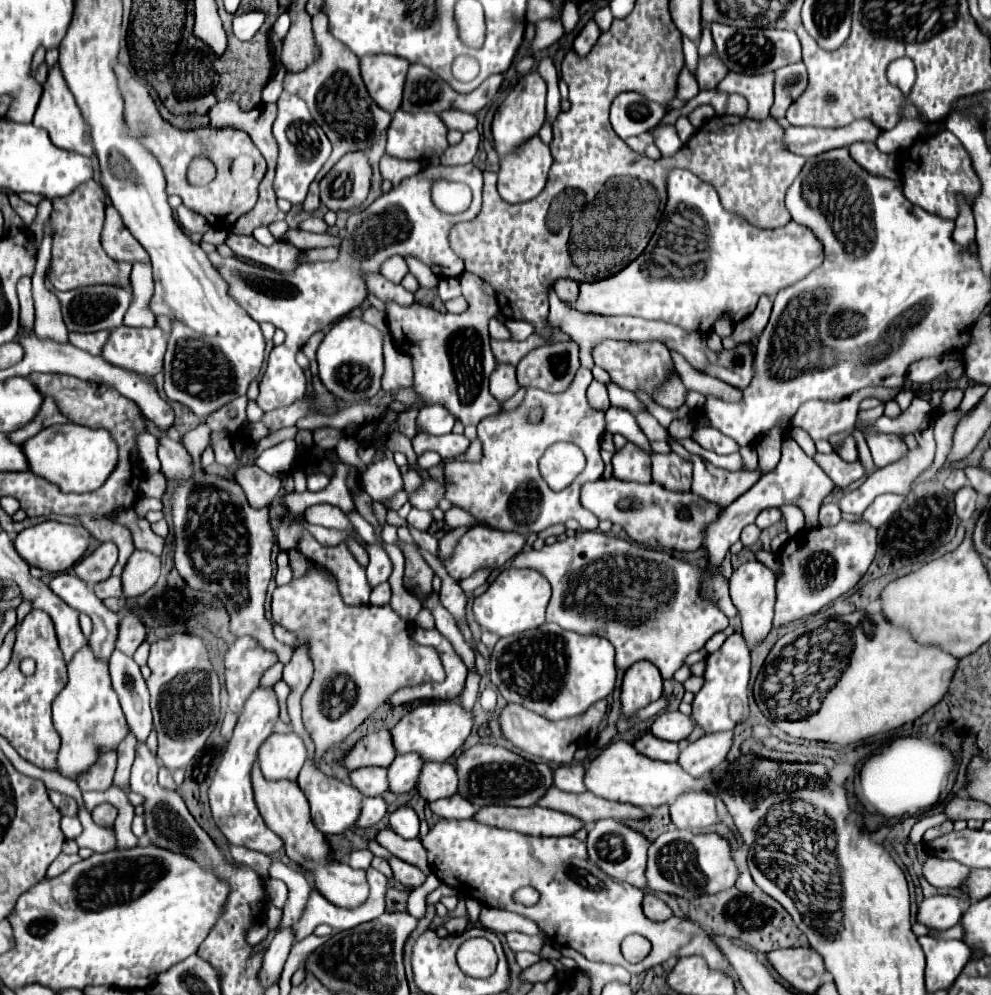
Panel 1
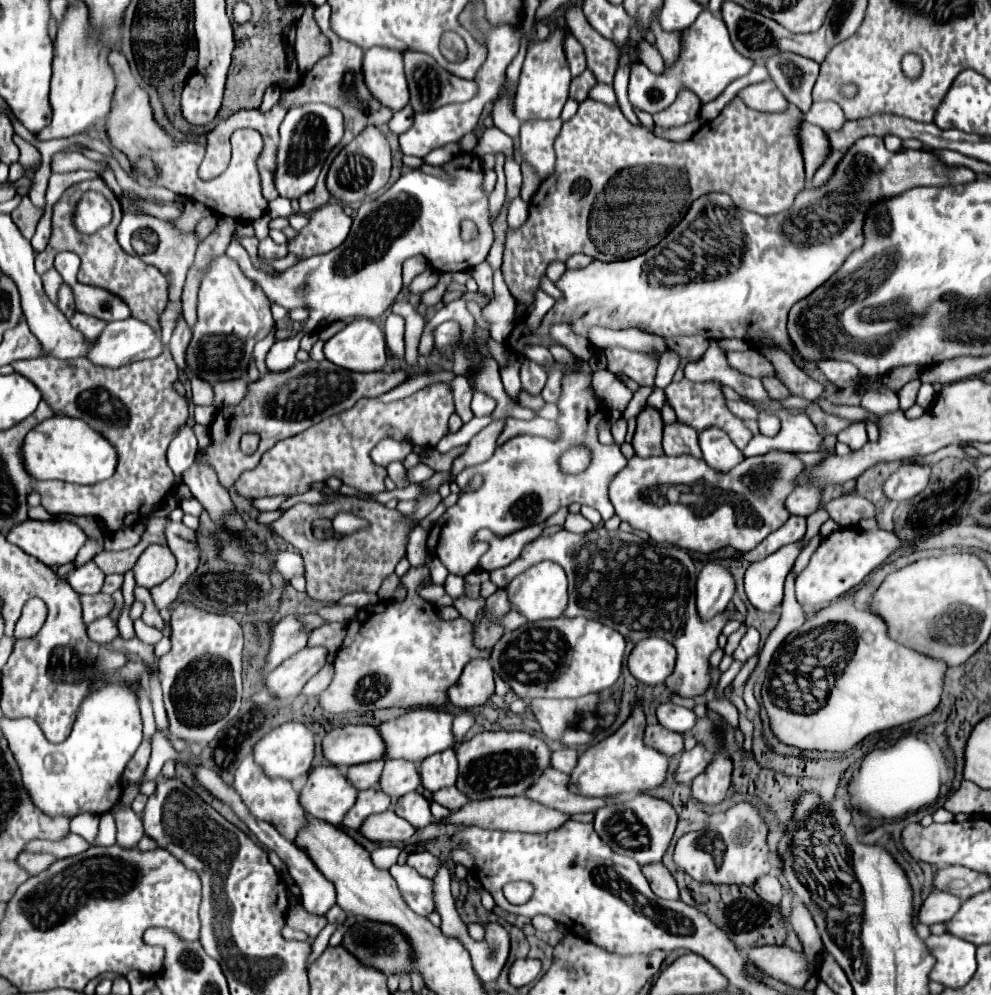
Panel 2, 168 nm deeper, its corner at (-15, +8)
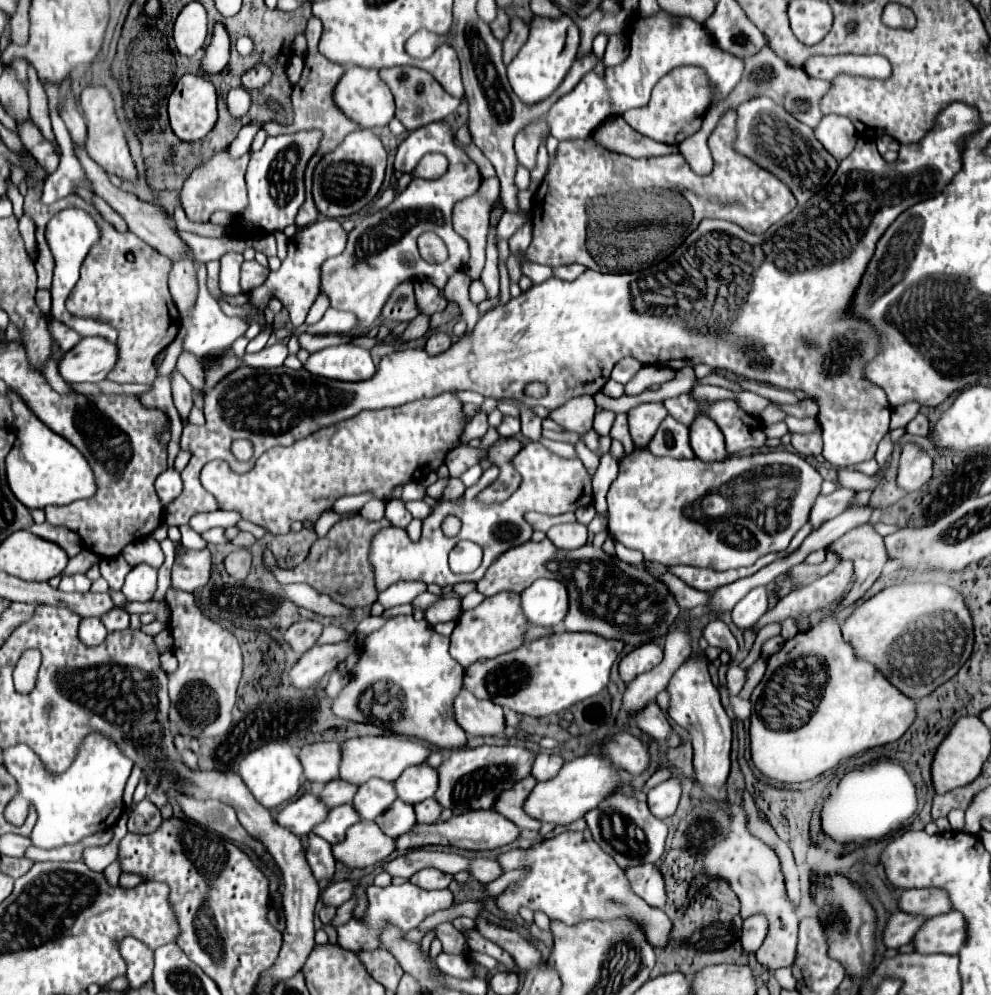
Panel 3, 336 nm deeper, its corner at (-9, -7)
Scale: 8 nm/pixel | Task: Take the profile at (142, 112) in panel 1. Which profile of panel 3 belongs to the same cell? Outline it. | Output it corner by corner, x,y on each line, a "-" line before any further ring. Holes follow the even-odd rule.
94,85
86,87
80,95
80,103
84,109
84,117
88,121
88,141
86,141
86,151
88,155
108,173
116,173
120,179
128,179
130,183
138,181
138,169
134,165
134,159
128,149
128,141
124,135
124,129
120,125
120,119
116,115
114,99
112,93
104,85

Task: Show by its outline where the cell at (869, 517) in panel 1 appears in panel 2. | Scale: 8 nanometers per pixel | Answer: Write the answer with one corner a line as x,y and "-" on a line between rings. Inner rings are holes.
902,462
900,468
886,480
884,494
892,500
908,500
920,494
930,480
930,466
916,462

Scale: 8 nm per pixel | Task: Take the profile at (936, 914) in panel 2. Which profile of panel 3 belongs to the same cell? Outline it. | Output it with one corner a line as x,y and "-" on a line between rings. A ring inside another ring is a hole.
896,911
886,925
884,943
894,949
912,943
914,935
918,933
918,929
922,925
926,925
926,921
928,921
928,917
924,917
924,915
906,915
904,911

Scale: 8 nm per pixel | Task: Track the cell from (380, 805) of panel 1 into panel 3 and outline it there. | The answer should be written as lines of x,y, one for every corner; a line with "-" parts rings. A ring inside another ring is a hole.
352,805
334,807
328,813
328,819
318,827
314,827
314,833
324,837
330,845
336,845
336,843
342,843
342,839
346,837
346,829
358,821
360,821
360,815

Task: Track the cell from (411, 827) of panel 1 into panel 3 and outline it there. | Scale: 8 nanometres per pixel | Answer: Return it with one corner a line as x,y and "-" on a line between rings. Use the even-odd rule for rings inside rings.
400,799
394,801
394,805
390,805
390,811
386,811
386,815
380,815
376,819
378,827
382,827
382,831
390,837
400,837
404,833
408,833
414,825
416,825
416,819
414,819
414,807
402,803

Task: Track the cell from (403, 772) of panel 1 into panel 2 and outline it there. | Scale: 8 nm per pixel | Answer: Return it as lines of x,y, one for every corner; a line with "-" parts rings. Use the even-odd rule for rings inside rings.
386,760
378,790
388,794
392,800
416,790
420,786
420,776
416,772
416,764
404,760

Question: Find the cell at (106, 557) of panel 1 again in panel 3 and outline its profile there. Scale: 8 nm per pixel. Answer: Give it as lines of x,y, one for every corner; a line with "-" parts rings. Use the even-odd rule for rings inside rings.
146,537
144,541
136,541
136,543
126,545
122,549
122,557
126,559
126,563
130,567
136,567
140,563
160,567
164,563
164,553
162,553
160,545
152,537

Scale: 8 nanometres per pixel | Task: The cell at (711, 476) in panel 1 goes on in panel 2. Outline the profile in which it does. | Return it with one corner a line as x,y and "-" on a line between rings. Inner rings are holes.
716,426
702,430
698,440
700,440
704,460
720,472
734,468
736,464
740,464
740,458
744,458
744,454
734,446
728,434

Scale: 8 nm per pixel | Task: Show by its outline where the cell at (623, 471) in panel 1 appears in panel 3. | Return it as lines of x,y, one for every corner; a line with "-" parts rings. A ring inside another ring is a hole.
642,403
628,411
630,435
636,449
648,449
650,439
654,437
654,431
658,431
666,415
668,411
664,409
662,403

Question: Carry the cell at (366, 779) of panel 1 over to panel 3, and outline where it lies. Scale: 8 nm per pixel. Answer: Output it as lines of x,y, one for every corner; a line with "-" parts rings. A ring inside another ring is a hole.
334,779
334,781
326,783
326,787
320,793
320,799
328,807
338,807
338,805
344,805
344,803
352,803
356,791
358,791
358,785
344,783
342,779

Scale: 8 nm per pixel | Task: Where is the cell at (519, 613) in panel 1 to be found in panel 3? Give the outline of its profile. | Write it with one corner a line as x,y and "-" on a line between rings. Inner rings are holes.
538,579
522,591
522,613
528,623
538,627
560,627
568,611
568,591
552,579

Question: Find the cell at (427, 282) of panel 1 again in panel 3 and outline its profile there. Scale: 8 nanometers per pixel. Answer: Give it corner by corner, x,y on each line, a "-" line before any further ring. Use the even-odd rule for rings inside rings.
480,279
472,281
469,287
469,298
475,304
479,304
487,299
486,289

